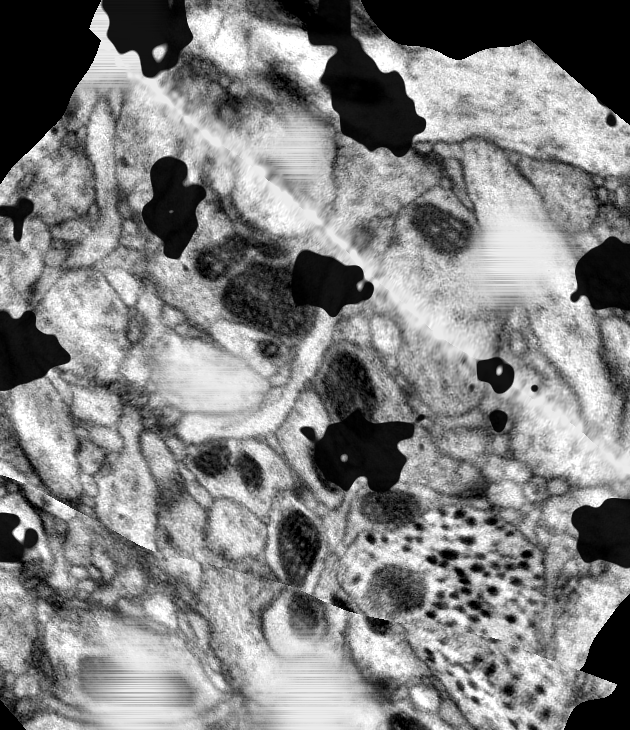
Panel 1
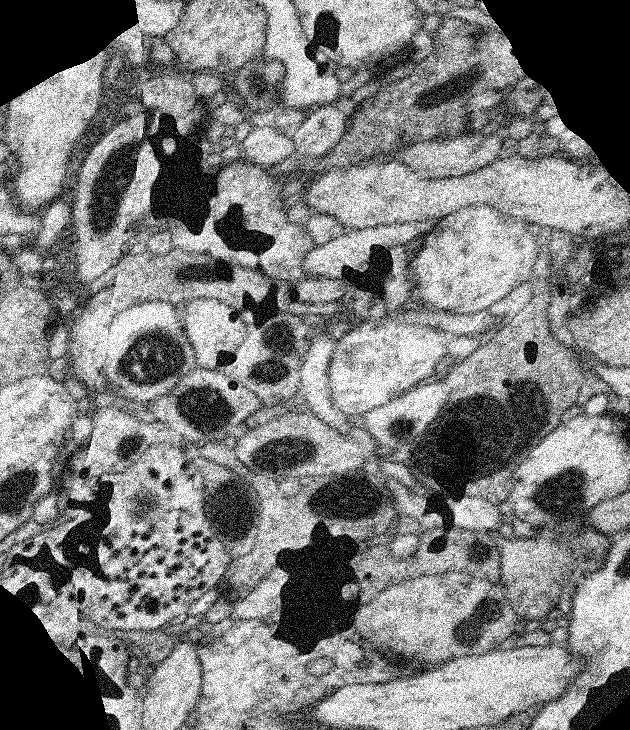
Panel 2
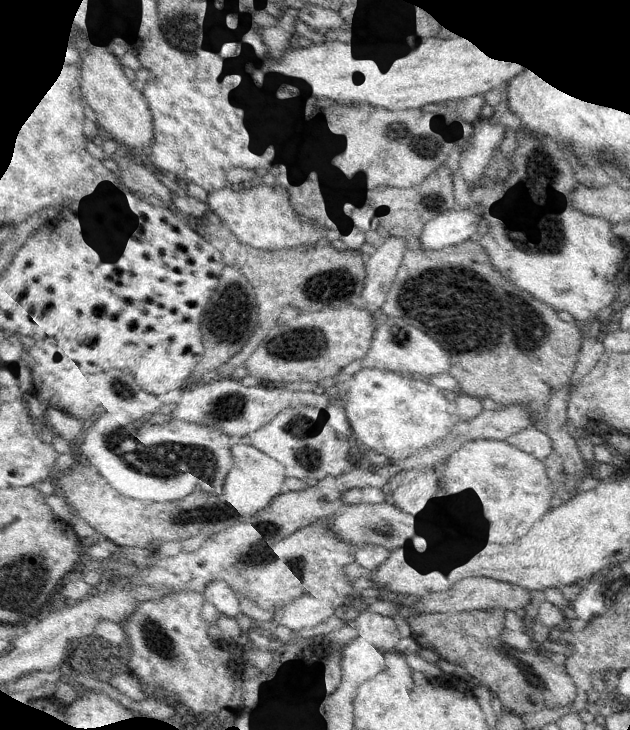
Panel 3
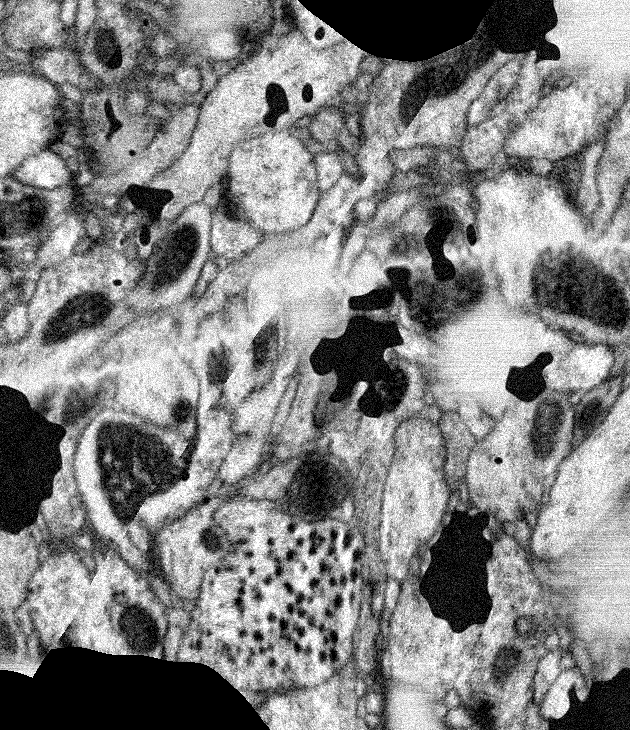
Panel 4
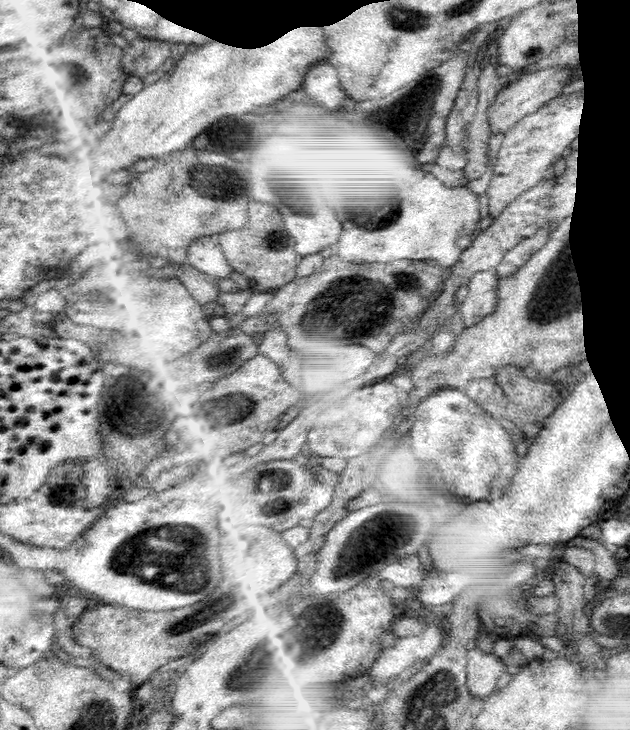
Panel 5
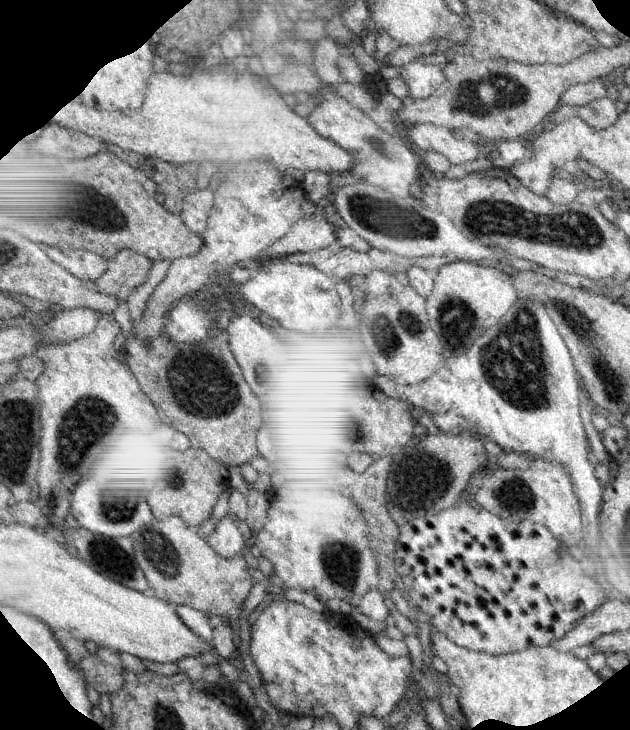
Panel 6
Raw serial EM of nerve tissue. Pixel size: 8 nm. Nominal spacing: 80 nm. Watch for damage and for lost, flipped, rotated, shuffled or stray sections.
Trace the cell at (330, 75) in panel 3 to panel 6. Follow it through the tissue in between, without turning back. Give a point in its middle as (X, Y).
(13, 563)

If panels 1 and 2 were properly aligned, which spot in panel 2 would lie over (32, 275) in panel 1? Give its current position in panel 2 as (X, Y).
(545, 214)

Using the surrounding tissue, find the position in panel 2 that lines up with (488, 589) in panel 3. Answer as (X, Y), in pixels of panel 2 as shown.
(448, 159)

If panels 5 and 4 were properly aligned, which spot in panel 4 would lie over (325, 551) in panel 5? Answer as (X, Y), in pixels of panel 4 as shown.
(156, 310)

